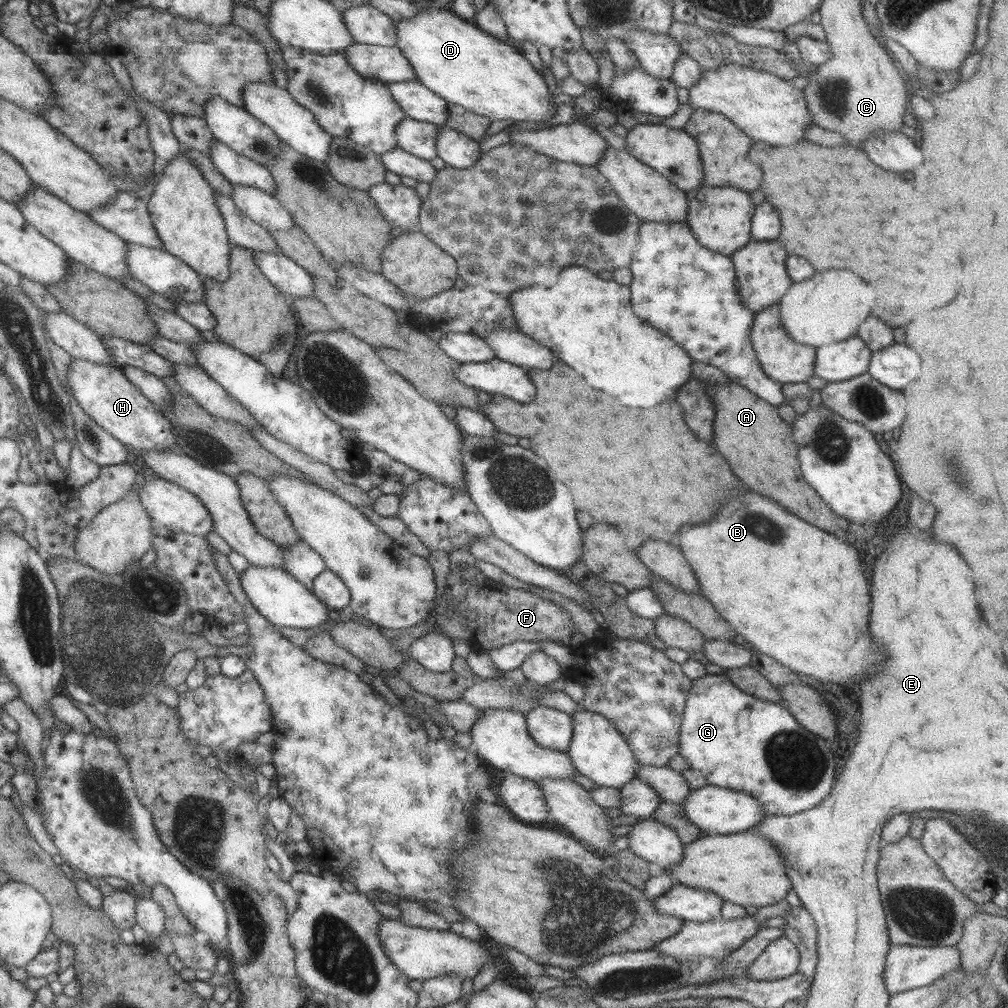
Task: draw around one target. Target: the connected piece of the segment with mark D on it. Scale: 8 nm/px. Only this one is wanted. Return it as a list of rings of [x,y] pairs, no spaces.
[[[421,7],[408,19],[394,21],[397,48],[409,61],[417,81],[426,86],[433,94],[438,94],[448,104],[461,106],[473,114],[493,120],[513,120],[530,122],[532,125],[547,122],[549,116],[555,116],[557,106],[547,91],[544,79],[529,64],[516,44],[501,42],[481,30],[473,22],[462,19],[445,7]]]

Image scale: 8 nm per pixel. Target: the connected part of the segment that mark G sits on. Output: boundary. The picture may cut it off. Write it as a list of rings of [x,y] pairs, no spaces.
[[[704,674],[692,681],[678,728],[678,753],[691,769],[699,771],[707,785],[745,792],[761,805],[764,816],[792,814],[813,809],[830,794],[835,762],[824,738],[809,732],[780,703],[741,692],[724,674]]]

